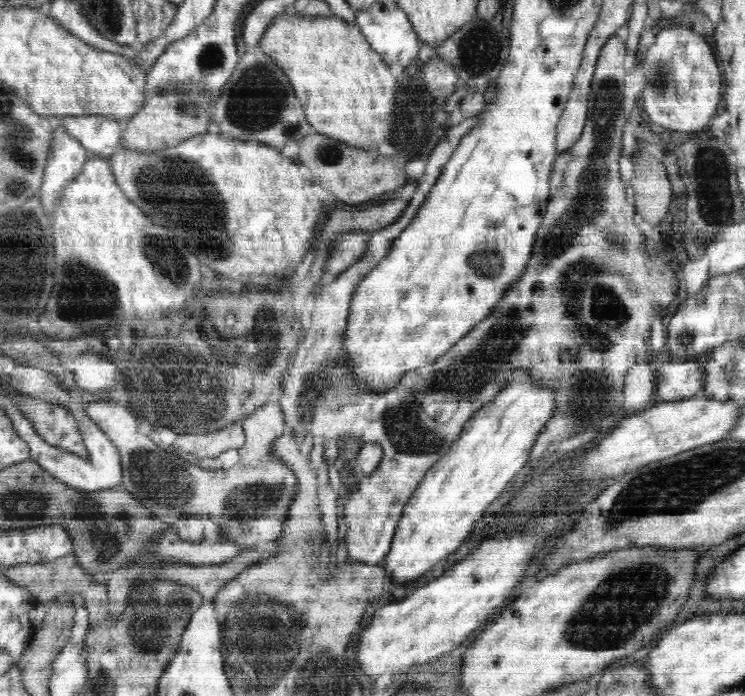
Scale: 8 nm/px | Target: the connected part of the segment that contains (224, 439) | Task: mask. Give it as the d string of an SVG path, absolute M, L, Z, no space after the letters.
M243 420L228 424L212 434L180 434L174 438L174 446L189 452L196 458L217 458L229 448L240 449L245 442Z

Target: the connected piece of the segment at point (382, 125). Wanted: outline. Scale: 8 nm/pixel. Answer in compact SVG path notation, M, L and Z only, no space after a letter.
M289 11L274 18L258 46L275 60L288 77L296 98L304 109L306 121L315 133L326 134L364 151L370 151L370 148L378 146L384 140L394 140L398 92L404 79L392 75L389 64L369 45L356 22L346 23L334 15L298 16Z

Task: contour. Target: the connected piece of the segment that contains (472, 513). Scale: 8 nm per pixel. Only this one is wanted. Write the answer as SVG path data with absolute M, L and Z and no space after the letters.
M522 367L514 370L504 390L475 412L458 440L428 470L410 496L382 563L386 578L398 585L414 580L437 562L444 562L462 544L486 508L526 466L536 438L548 424L554 406L556 393L551 388L534 383Z

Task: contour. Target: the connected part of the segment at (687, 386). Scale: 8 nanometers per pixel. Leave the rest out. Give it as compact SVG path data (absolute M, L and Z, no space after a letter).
M694 358L666 362L657 369L654 404L687 399L703 389L703 370Z

